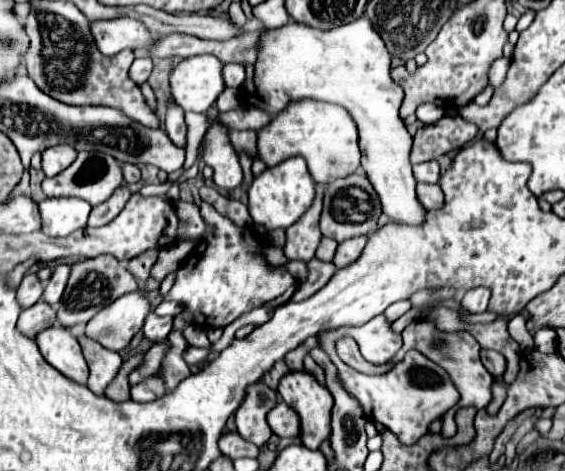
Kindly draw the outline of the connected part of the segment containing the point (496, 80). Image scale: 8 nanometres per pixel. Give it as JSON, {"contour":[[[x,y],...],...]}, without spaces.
{"contour":[[[498,58],[492,62],[490,70],[488,70],[488,84],[496,90],[498,86],[502,86],[504,78],[506,78],[506,72],[508,72],[508,66],[510,66],[510,60],[508,58]]]}

